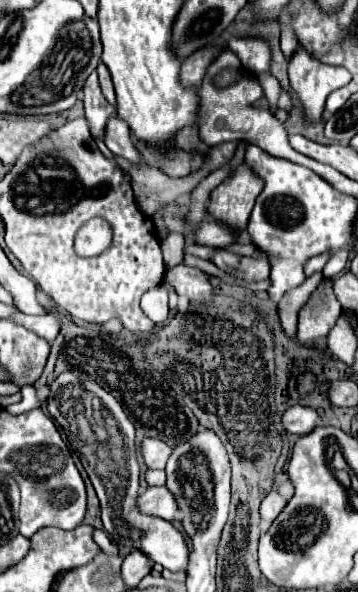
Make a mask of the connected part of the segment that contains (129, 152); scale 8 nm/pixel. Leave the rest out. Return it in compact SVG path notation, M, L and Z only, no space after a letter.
M118 116L110 118L110 122L106 126L106 138L104 140L106 140L104 144L110 148L112 154L122 156L132 164L144 166L144 160L142 160L132 136L130 136L130 128L126 128L126 124Z

